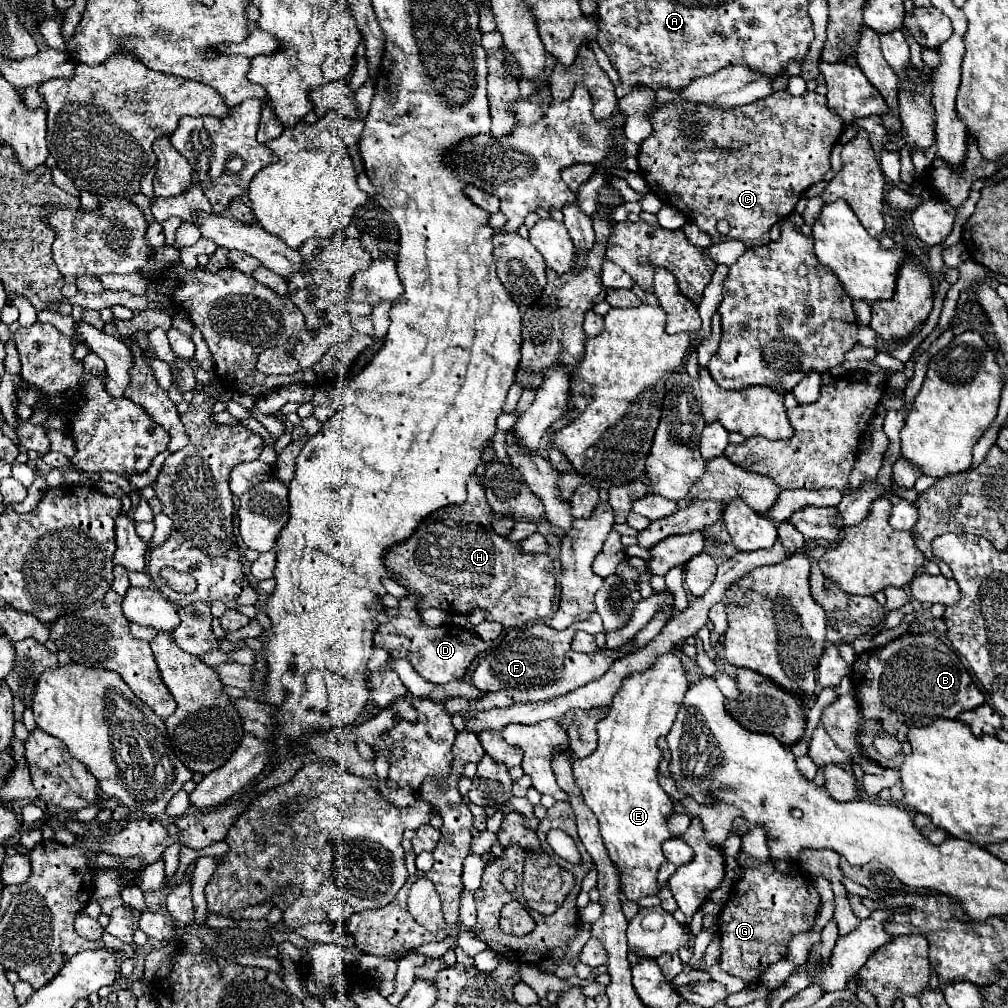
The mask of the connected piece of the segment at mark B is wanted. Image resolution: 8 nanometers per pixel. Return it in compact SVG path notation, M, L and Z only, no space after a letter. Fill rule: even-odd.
M906 633L886 647L860 653L852 665L850 679L860 713L864 717L864 727L858 733L858 743L864 757L884 769L900 769L904 755L900 753L898 757L888 761L886 757L876 753L872 741L880 727L898 737L904 749L908 745L908 727L924 727L936 721L934 717L956 719L962 711L976 709L984 703L982 691L964 669L960 657L940 637L930 633ZM876 719L882 719L882 725Z

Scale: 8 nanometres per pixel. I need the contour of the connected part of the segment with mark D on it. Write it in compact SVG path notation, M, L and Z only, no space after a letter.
M408 595L406 599L400 601L398 609L386 609L388 623L380 625L378 631L374 633L374 645L386 649L392 657L406 659L418 671L418 675L422 675L430 683L446 685L454 679L462 679L474 657L486 651L490 643L482 641L478 635L468 633L460 627L448 627L448 625L426 627L418 617L416 601L418 599L414 595Z

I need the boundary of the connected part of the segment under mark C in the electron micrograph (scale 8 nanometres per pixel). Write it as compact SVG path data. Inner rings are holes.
M780 91L734 109L708 109L708 105L676 101L676 105L660 105L660 109L654 109L650 123L652 133L640 143L638 163L652 193L664 201L680 199L682 203L676 207L686 215L694 213L694 217L688 219L710 233L712 243L740 239L746 247L770 243L770 239L766 239L770 227L794 211L798 199L810 185L822 181L824 173L830 171L830 151L844 129L840 117L828 109L826 97L816 91L806 91L800 97ZM720 219L730 223L728 235L718 233L716 223Z

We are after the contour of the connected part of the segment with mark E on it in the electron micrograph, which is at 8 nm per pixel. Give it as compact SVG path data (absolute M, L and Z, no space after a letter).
M674 649L658 657L652 669L630 675L616 693L608 715L598 721L598 749L586 759L572 759L574 781L600 821L604 845L620 873L620 889L630 901L658 893L658 869L666 863L662 843L674 837L666 827L674 805L656 779L662 759L656 741L672 729L688 687L680 653Z

